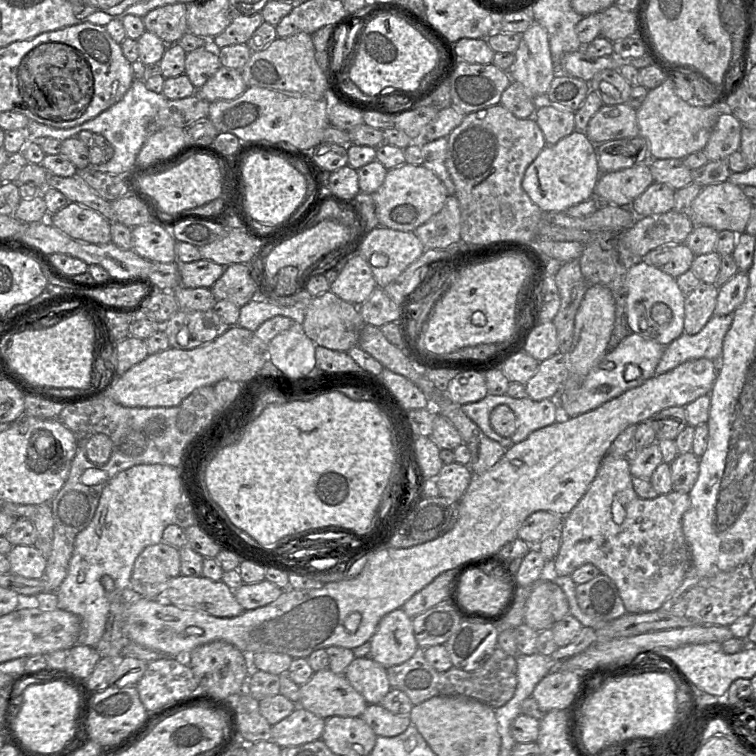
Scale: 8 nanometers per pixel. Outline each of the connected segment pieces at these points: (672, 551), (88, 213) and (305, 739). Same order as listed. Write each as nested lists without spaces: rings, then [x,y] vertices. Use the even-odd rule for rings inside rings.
[[[604,456],[600,462],[597,474],[588,487],[586,493],[574,506],[574,508],[562,518],[561,539],[562,543],[556,558],[552,562],[552,575],[565,576],[571,575],[578,567],[591,563],[595,565],[601,573],[606,574],[616,584],[619,595],[623,601],[626,613],[645,613],[656,611],[664,602],[682,585],[685,578],[692,574],[691,556],[688,543],[682,529],[682,517],[690,508],[691,501],[687,493],[671,491],[667,494],[658,495],[656,498],[646,499],[639,497],[633,489],[632,475],[630,472],[630,462],[628,457]]]
[[[69,203],[46,220],[73,239],[93,244],[111,242],[111,223],[100,213],[78,203]]]
[[[296,706],[294,711],[271,727],[271,740],[281,748],[306,744],[321,739],[325,720]]]

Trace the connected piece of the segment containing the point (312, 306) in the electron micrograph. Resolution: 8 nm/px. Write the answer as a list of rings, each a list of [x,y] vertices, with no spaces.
[[[327,291],[316,297],[309,296],[309,304],[301,326],[306,336],[316,346],[348,352],[352,347],[358,345],[359,334],[363,325],[358,306],[340,299],[331,291]]]

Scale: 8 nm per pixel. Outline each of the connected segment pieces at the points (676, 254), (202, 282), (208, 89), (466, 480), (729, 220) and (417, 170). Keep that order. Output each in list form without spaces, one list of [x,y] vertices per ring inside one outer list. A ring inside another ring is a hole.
[[[665,245],[648,252],[642,261],[677,278],[691,268],[695,258],[687,245]]]
[[[201,259],[190,263],[177,263],[180,286],[185,288],[211,288],[222,276],[226,267],[210,260]]]
[[[221,66],[207,82],[196,90],[196,94],[209,103],[233,100],[247,89],[241,70]]]
[[[456,462],[443,465],[435,478],[440,496],[460,501],[469,486],[471,477],[472,472],[468,465]]]
[[[729,181],[703,187],[689,209],[689,219],[696,226],[709,226],[720,232],[729,230],[736,235],[745,232],[749,222],[752,204],[740,186]]]
[[[404,163],[389,169],[384,182],[372,195],[379,226],[408,232],[416,230],[443,208],[448,191],[430,169]]]

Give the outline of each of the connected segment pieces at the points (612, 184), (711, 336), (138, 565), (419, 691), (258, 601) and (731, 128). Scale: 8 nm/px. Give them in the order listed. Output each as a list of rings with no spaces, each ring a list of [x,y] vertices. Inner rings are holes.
[[[649,162],[616,172],[602,173],[592,198],[600,204],[630,207],[653,182]]]
[[[734,314],[713,315],[700,332],[694,335],[681,334],[665,347],[655,375],[669,372],[680,364],[700,358],[718,362],[722,354],[724,337],[729,330]]]
[[[160,542],[147,546],[136,558],[129,589],[146,599],[161,599],[170,579],[180,575],[179,549]]]
[[[498,646],[487,661],[472,672],[466,672],[454,666],[447,671],[440,672],[425,659],[424,649],[418,647],[409,660],[387,668],[390,686],[406,693],[413,705],[418,705],[434,696],[461,695],[479,700],[496,709],[513,697],[517,686],[516,658]]]
[[[263,580],[253,584],[243,583],[234,591],[238,603],[244,611],[266,606],[275,601],[283,592],[276,584]]]
[[[724,110],[702,149],[708,160],[727,160],[732,153],[740,151],[742,127],[742,123],[732,113]]]

